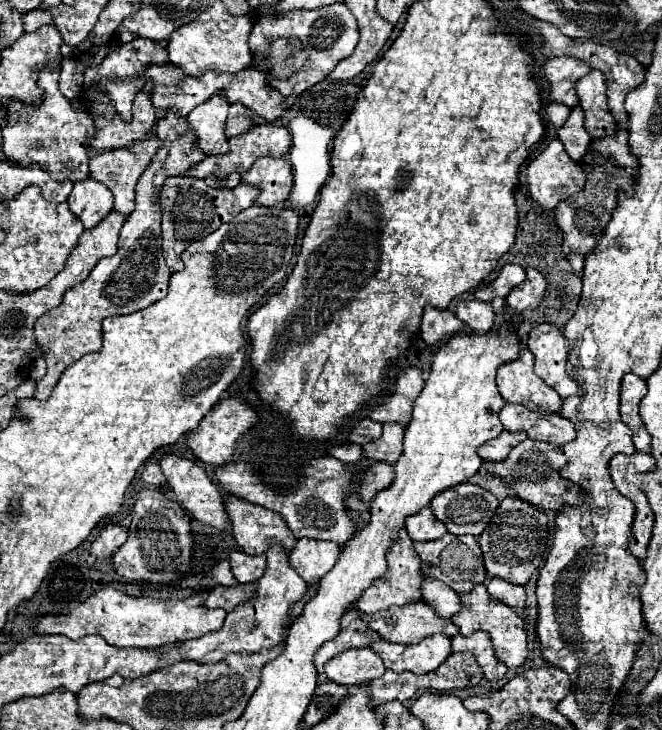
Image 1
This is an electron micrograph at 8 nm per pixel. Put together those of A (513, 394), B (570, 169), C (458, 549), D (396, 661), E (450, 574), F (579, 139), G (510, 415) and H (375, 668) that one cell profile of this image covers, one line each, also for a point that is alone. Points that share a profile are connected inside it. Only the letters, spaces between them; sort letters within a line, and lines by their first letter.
A
B
C E
D
F
G
H

